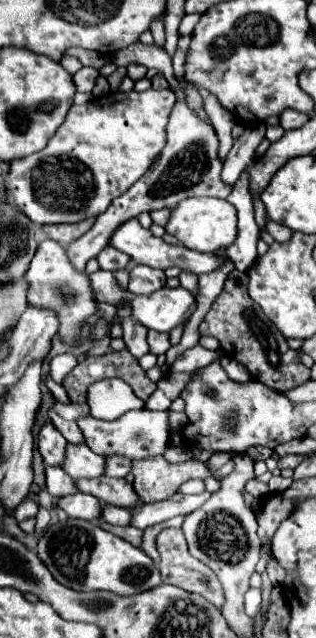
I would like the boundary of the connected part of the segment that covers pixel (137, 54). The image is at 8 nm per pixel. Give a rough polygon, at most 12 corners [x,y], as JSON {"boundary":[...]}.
{"boundary":[[134,42],[114,54],[116,66],[158,66],[170,84],[172,58],[158,44]]}

